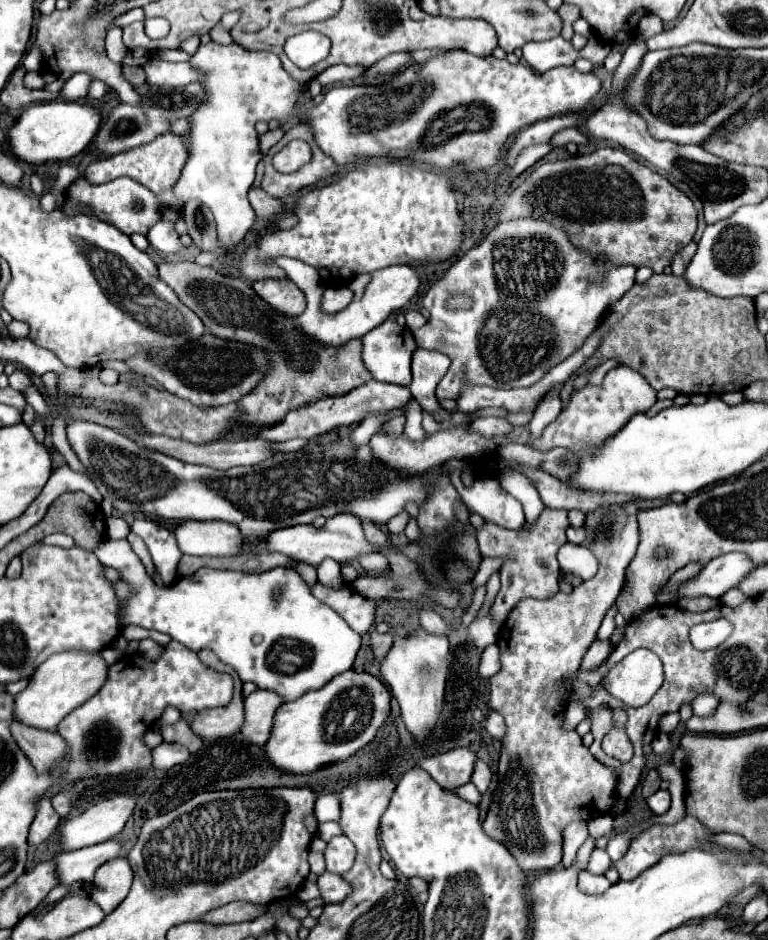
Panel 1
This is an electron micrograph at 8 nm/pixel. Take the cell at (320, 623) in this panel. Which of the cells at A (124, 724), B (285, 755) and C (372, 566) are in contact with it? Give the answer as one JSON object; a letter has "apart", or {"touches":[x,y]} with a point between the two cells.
{"A":{"touches":[184,645]},"B":{"touches":[319,688]},"C":"apart"}

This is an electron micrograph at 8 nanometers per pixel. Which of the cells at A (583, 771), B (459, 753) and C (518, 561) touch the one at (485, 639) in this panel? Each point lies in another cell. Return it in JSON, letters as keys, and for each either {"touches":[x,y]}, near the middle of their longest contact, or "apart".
{"A":{"touches":[498,633]},"B":"apart","C":{"touches":[493,618]}}

